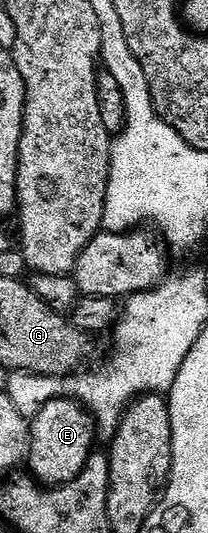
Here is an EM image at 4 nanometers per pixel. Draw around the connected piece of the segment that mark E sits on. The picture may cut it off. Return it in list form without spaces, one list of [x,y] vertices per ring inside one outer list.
[[[57,397],[30,421],[29,472],[43,486],[67,485],[84,471],[90,454],[95,452],[94,437],[96,426],[90,412],[69,397]]]

